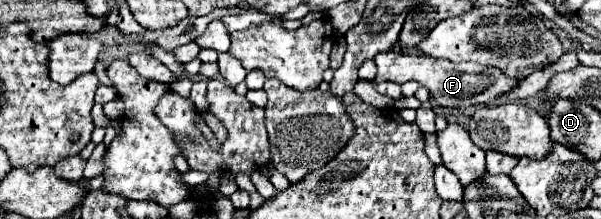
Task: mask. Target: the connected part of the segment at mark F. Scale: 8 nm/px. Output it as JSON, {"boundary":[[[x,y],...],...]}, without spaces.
{"boundary":[[[386,51],[378,53],[374,57],[378,75],[376,83],[380,81],[396,81],[396,83],[406,83],[406,81],[418,81],[422,87],[426,87],[436,105],[440,107],[468,107],[476,103],[488,103],[492,99],[498,99],[500,95],[512,91],[518,87],[520,79],[508,77],[496,67],[486,67],[478,63],[452,63],[448,59],[434,59],[434,57],[416,57],[400,51]]]}

